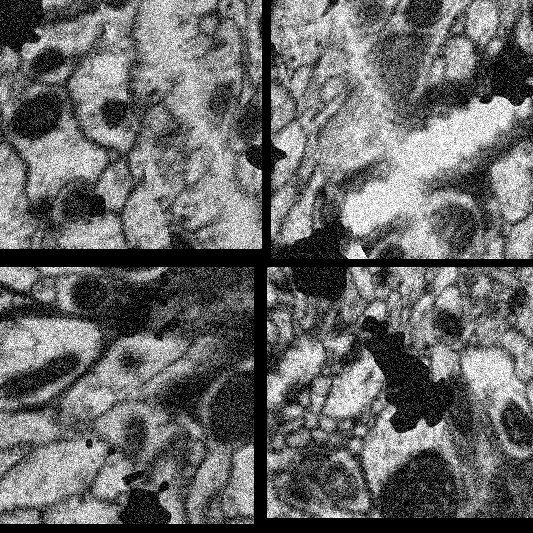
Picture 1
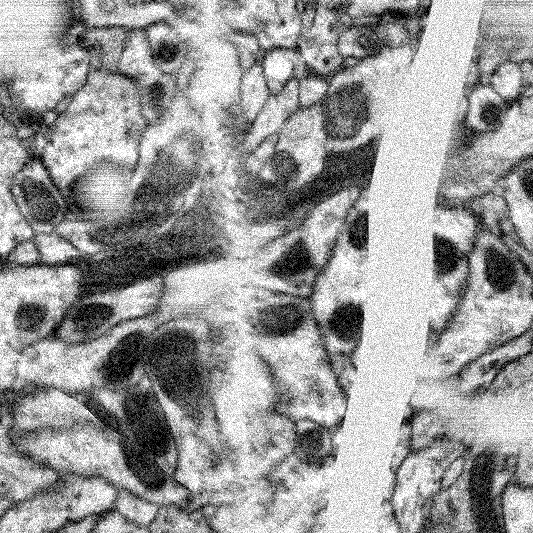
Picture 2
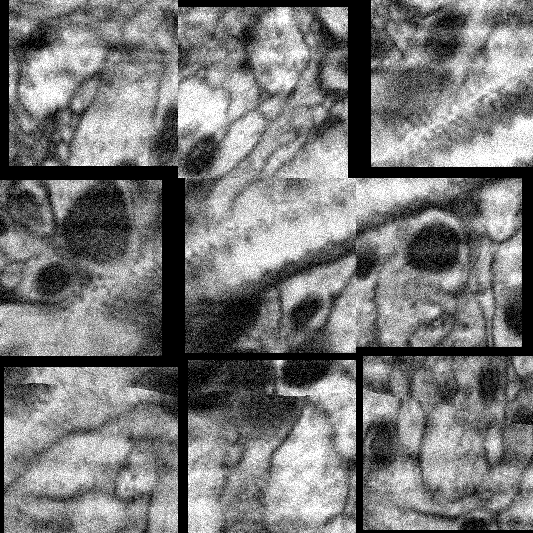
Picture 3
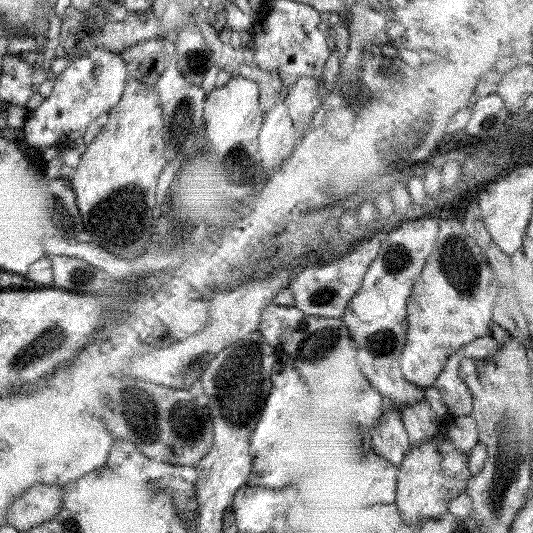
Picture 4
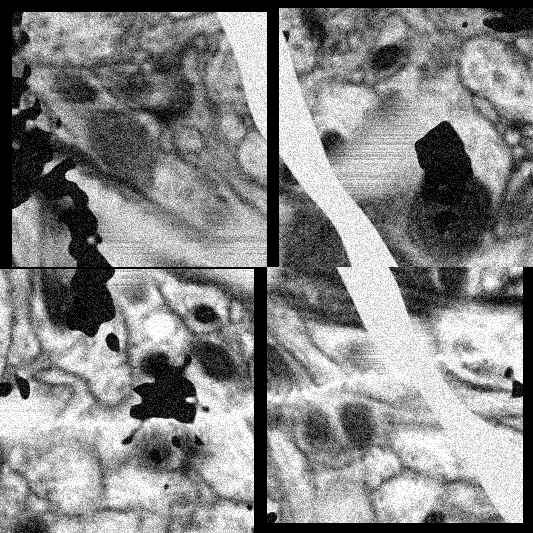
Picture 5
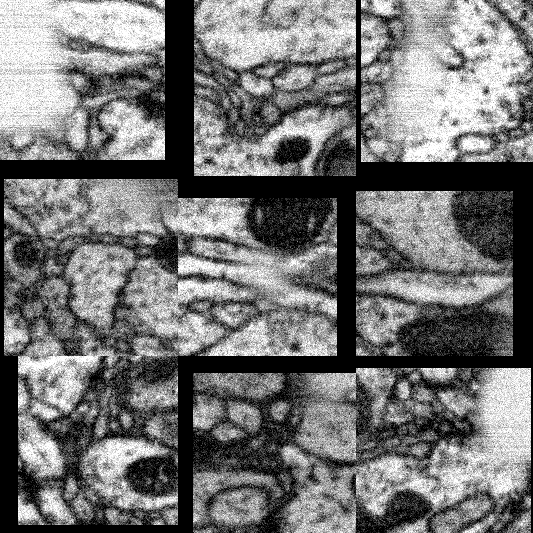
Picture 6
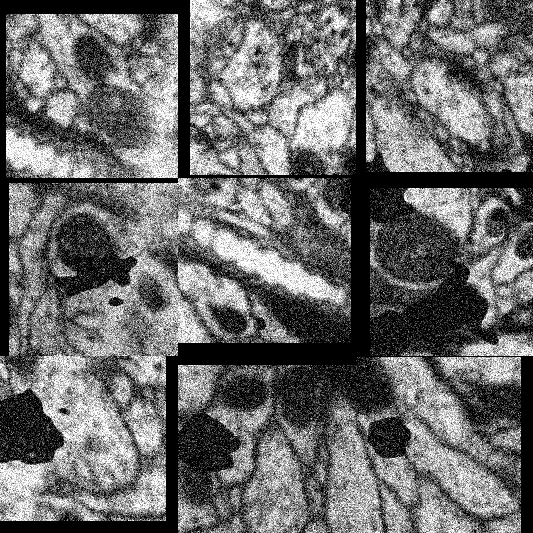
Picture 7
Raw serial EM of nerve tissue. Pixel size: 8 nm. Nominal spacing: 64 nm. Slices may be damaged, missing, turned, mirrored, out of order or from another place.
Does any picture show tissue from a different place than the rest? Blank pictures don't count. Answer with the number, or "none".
6

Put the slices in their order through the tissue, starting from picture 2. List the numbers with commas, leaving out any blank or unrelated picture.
2, 4, 5, 1, 3, 7

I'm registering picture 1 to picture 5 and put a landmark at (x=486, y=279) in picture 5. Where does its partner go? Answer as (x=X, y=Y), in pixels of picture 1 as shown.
(x=54, y=292)

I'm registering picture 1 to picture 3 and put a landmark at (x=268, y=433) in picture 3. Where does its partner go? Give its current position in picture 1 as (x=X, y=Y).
(x=231, y=435)

